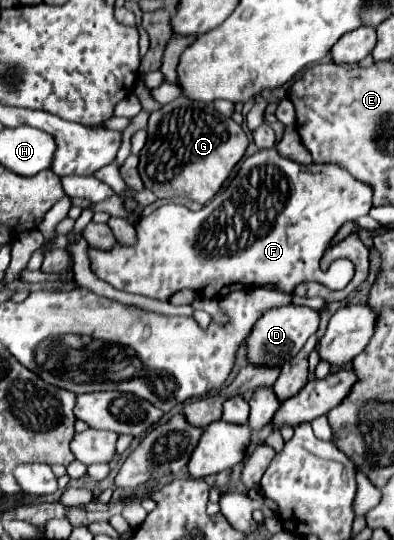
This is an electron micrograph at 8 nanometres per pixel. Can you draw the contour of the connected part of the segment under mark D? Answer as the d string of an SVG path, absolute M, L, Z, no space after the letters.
M282 306L276 310L268 310L252 328L248 342L248 358L254 364L270 364L270 366L282 366L292 356L296 356L306 340L316 334L320 324L320 312L308 306Z

